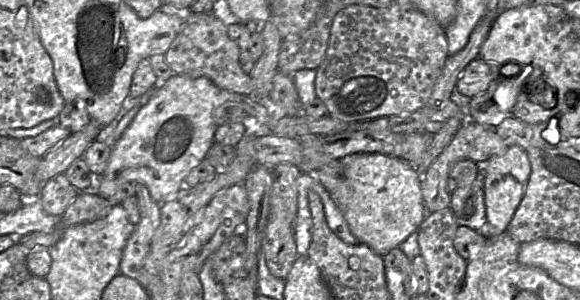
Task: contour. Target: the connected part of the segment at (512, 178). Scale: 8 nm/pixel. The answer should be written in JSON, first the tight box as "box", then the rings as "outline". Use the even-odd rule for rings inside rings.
{"box":[482,146,531,236],"outline":[[[512,146],[503,154],[495,156],[482,165],[484,172],[484,198],[489,236],[495,236],[507,231],[524,194],[531,174],[531,164],[528,153],[520,146]]]}

